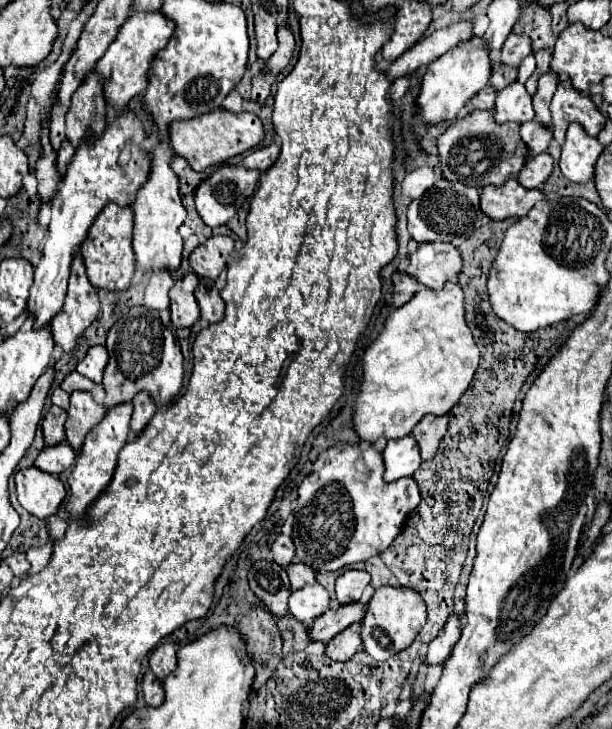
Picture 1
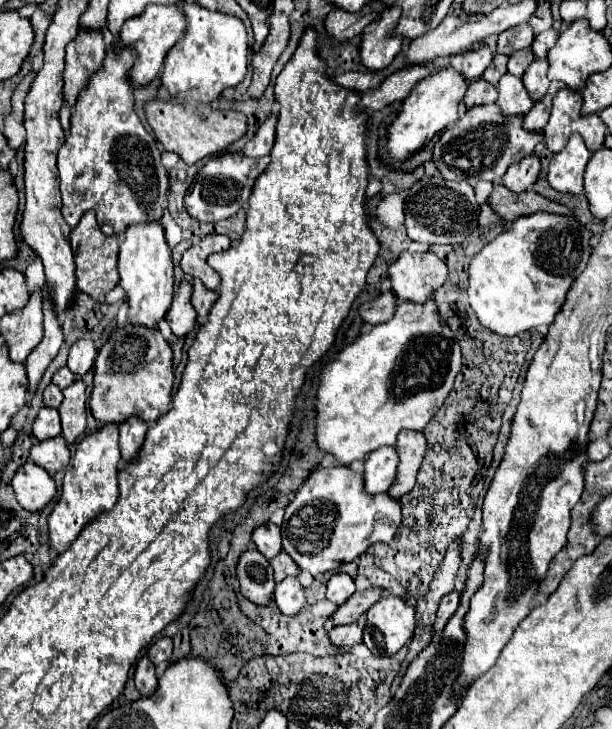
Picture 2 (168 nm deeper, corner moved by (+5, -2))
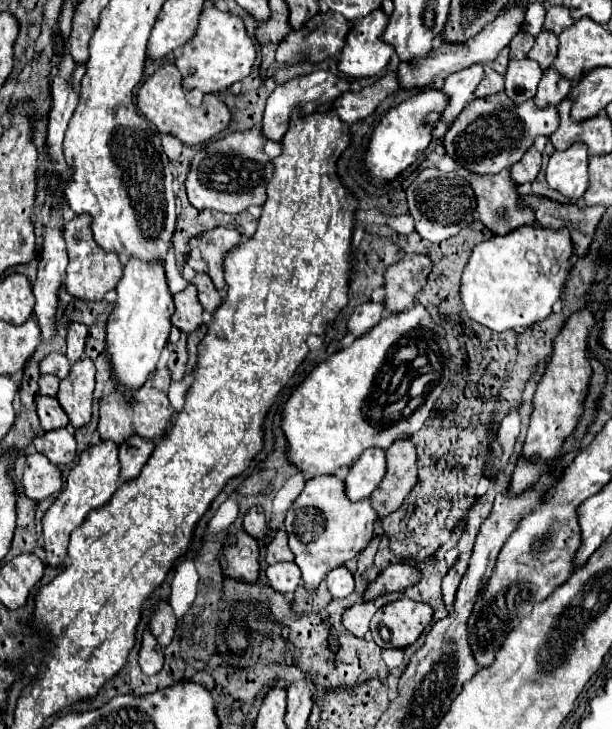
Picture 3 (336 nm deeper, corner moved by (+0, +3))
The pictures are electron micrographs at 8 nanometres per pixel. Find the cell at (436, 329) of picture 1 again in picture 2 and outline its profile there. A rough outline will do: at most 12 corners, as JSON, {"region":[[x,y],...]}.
{"region":[[397,304],[319,372],[317,448],[339,466],[423,430],[459,342]]}

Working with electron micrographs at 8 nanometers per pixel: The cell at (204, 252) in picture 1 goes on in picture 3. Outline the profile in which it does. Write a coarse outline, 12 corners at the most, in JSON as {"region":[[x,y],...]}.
{"region":[[214,227],[190,239],[188,265],[222,289],[224,255],[240,241],[236,229]]}

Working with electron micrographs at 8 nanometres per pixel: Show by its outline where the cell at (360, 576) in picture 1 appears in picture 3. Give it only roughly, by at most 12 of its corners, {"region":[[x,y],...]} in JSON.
{"region":[[346,567],[326,577],[332,597],[348,597],[354,577]]}

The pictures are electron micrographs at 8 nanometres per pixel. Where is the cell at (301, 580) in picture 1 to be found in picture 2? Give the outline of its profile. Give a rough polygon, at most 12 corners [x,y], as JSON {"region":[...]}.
{"region":[[283,550],[269,560],[275,580],[297,576],[299,568]]}

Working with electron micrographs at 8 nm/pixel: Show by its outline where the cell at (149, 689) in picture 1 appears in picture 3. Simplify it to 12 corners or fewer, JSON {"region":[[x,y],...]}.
{"region":[[146,631],[140,669],[152,677],[164,665],[162,647]]}

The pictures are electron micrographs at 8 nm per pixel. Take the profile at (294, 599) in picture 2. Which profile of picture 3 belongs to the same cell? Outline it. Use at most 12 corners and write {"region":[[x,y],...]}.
{"region":[[296,563],[266,567],[266,577],[278,593],[294,593],[300,583]]}

